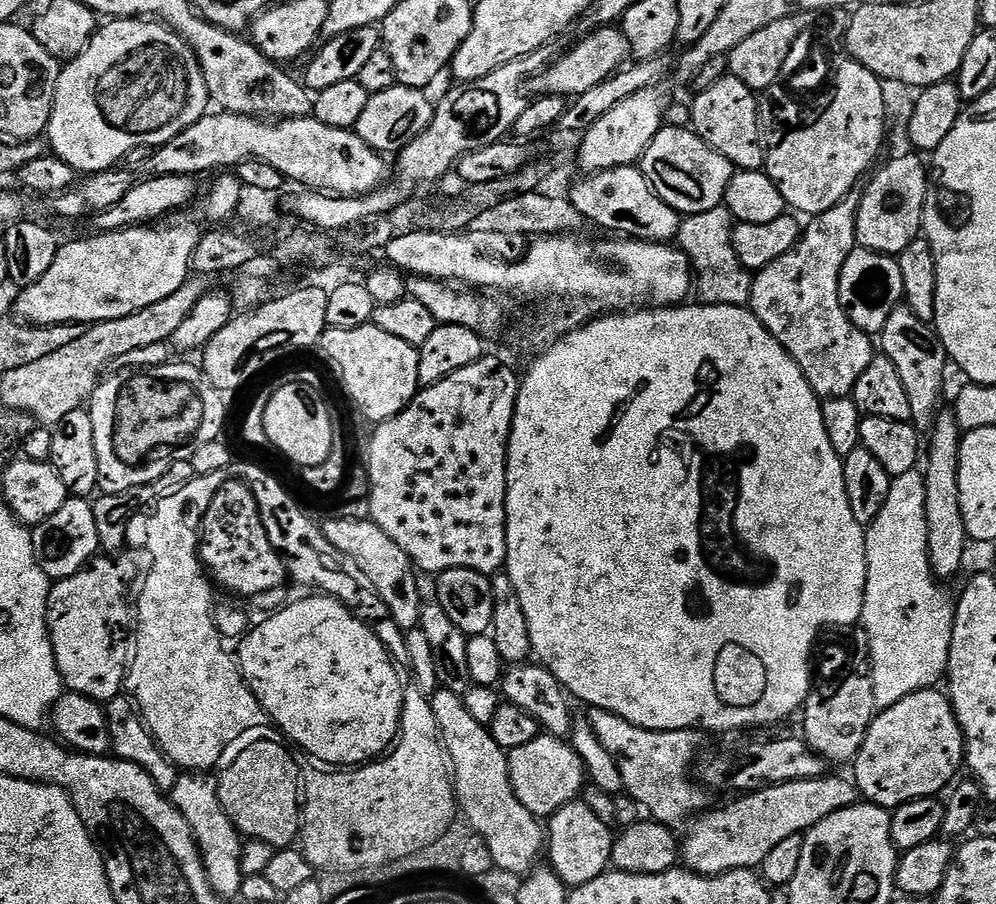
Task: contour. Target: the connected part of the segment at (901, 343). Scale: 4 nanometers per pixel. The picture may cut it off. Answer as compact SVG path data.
M901 306L886 318L886 326L878 334L879 351L898 370L902 387L906 390L906 398L910 402L911 423L916 425L917 432L924 434L936 423L941 411L940 391L944 388L944 371L950 368L948 353L944 350L944 343L936 335L932 324L922 322L914 310Z

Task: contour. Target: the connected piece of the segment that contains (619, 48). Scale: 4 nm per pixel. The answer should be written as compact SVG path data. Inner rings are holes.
M596 26L591 30L593 32L582 37L569 52L561 51L544 71L532 77L530 88L533 88L536 94L575 98L598 86L598 82L606 82L606 78L625 67L630 53L628 39L624 37L623 31L616 26Z

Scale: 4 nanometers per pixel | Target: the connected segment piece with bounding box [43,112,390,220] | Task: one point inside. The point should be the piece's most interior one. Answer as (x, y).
(323, 158)

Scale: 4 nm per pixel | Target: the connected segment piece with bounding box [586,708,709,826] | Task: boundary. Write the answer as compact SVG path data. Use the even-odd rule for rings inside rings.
M588 708L586 717L598 742L617 763L624 783L623 791L651 819L669 826L684 823L687 825L693 817L709 807L709 793L694 779L694 765L702 748L699 731L690 728L665 732L646 730L618 718L618 714L610 714L610 710L601 708Z

